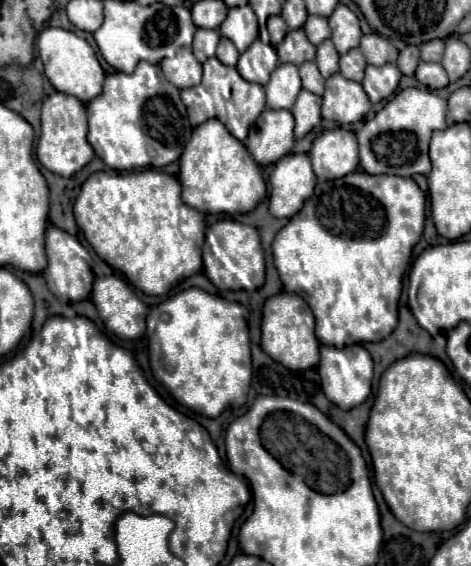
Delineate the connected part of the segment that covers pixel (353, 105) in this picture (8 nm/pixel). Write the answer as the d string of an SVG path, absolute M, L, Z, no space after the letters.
M335 73L327 79L321 107L323 119L349 125L361 121L369 109L371 101L357 81L345 79L341 73Z

